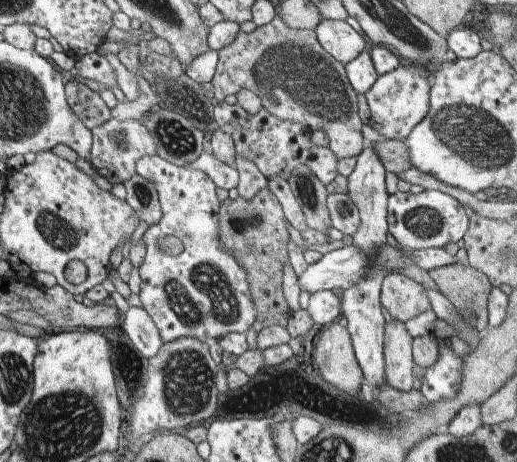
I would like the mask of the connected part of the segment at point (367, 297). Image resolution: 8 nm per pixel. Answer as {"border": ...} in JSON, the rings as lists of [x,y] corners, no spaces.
{"border":[[[371,271],[365,279],[361,279],[351,289],[346,289],[340,296],[342,316],[347,319],[347,331],[351,335],[355,357],[361,366],[363,377],[367,384],[375,389],[385,384],[385,315],[381,311],[380,291],[385,271]]]}

